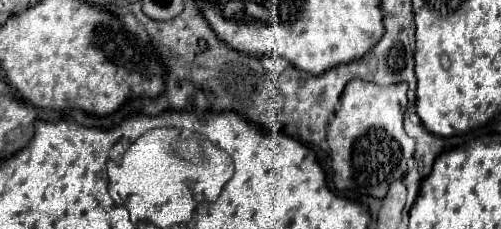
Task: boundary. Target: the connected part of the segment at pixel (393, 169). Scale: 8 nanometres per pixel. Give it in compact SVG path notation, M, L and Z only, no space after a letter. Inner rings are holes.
M353 79L347 83L341 95L341 107L335 113L335 119L329 125L327 141L331 149L331 167L333 167L333 185L339 191L355 191L359 195L371 195L383 199L393 181L401 179L407 171L407 161L415 153L415 141L403 129L403 113L407 107L407 85L377 85L361 79Z

